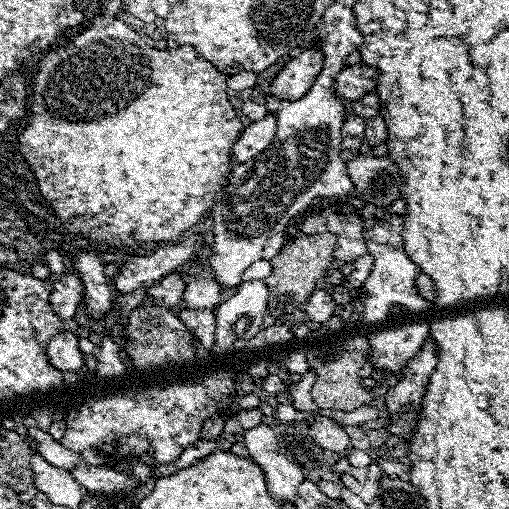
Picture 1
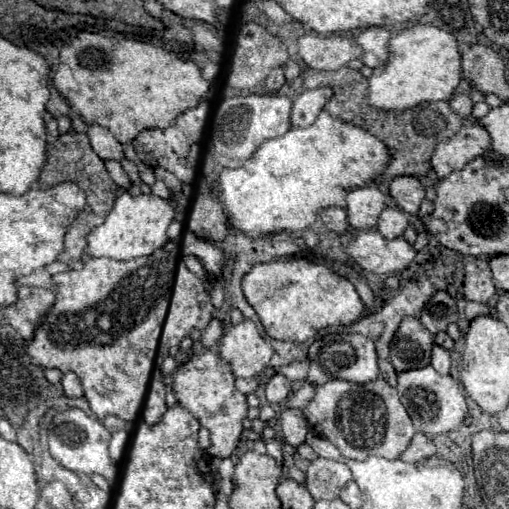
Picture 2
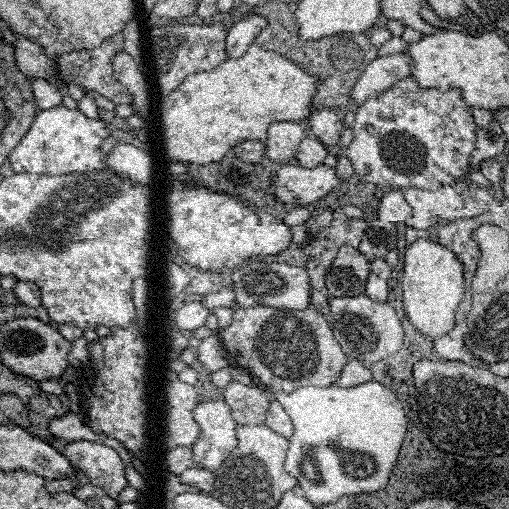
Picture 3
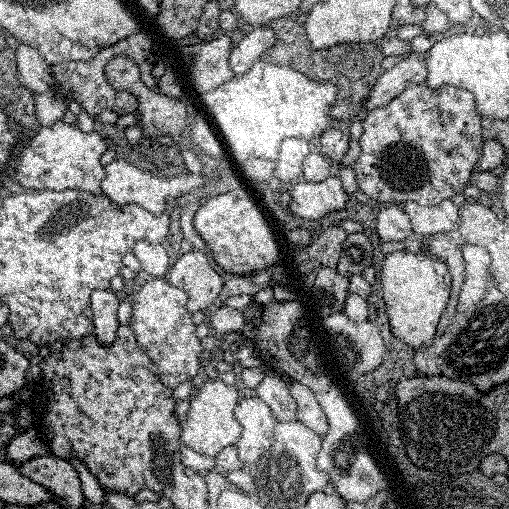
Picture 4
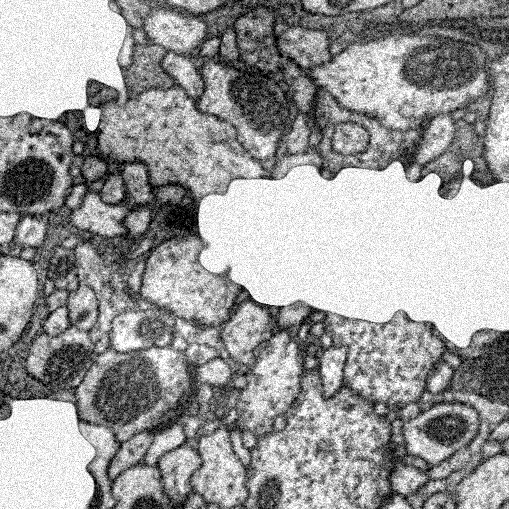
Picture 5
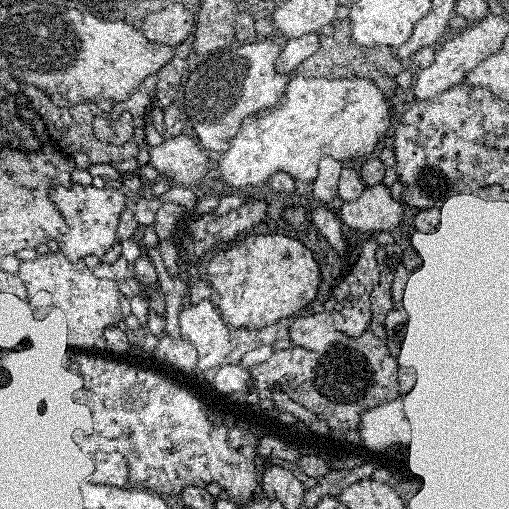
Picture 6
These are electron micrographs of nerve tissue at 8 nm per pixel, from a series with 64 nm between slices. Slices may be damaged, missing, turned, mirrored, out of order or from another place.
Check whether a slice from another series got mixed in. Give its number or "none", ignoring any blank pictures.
1

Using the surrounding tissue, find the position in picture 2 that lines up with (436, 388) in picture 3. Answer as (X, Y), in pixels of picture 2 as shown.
(498, 457)

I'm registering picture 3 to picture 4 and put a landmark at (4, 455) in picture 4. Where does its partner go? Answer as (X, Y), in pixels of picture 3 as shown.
(42, 435)

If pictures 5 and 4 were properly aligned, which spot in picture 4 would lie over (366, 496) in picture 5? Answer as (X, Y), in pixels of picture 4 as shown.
(57, 434)

